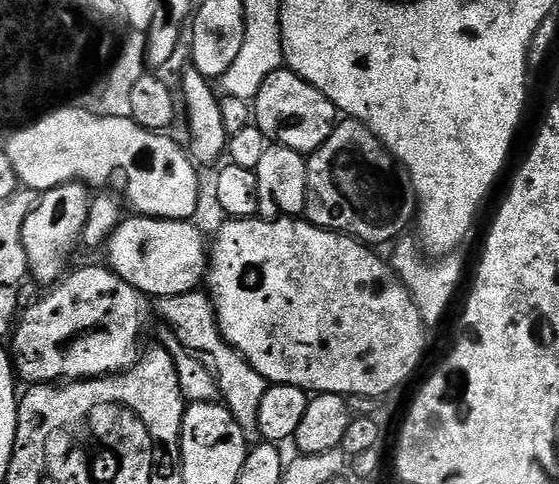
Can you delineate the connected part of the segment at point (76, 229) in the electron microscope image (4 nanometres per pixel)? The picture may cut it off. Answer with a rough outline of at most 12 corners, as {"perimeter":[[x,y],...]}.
{"perimeter":[[88,185],[40,195],[21,230],[32,281],[54,286],[83,239]]}

